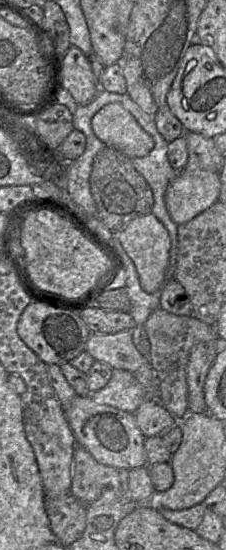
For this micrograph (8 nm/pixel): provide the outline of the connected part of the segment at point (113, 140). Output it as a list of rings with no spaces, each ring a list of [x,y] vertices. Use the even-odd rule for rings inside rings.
[[[109,103],[91,119],[95,136],[106,146],[129,158],[145,157],[154,147],[154,139],[120,103]]]

